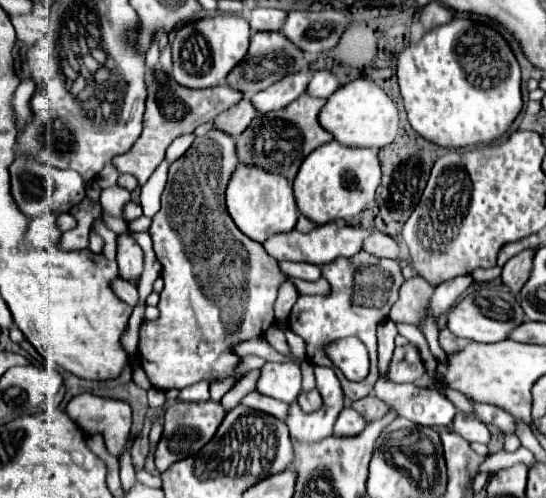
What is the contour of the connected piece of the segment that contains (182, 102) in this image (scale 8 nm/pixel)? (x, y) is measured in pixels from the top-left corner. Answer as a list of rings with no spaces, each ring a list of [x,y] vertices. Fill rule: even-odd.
[[[147,70],[147,102],[145,102],[145,116],[143,116],[143,134],[133,144],[133,148],[121,156],[113,158],[113,164],[119,174],[131,174],[137,178],[139,186],[143,186],[155,168],[163,162],[167,146],[181,134],[195,132],[197,126],[205,122],[213,122],[221,112],[225,112],[229,106],[237,104],[243,98],[241,92],[235,88],[221,84],[215,88],[183,88],[179,82],[175,82],[171,76],[163,74],[163,70]]]

